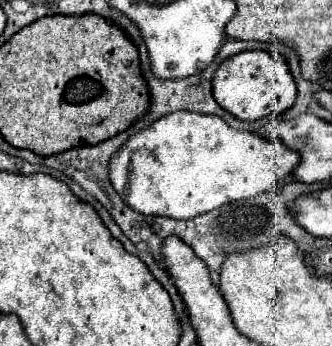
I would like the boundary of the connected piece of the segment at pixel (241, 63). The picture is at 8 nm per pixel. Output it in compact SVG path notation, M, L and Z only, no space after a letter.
M242 51L230 59L226 59L218 71L212 77L212 93L218 105L226 111L230 111L234 117L244 121L258 121L270 113L284 113L292 107L296 99L296 83L286 67L286 63L280 57L272 57L268 51Z

